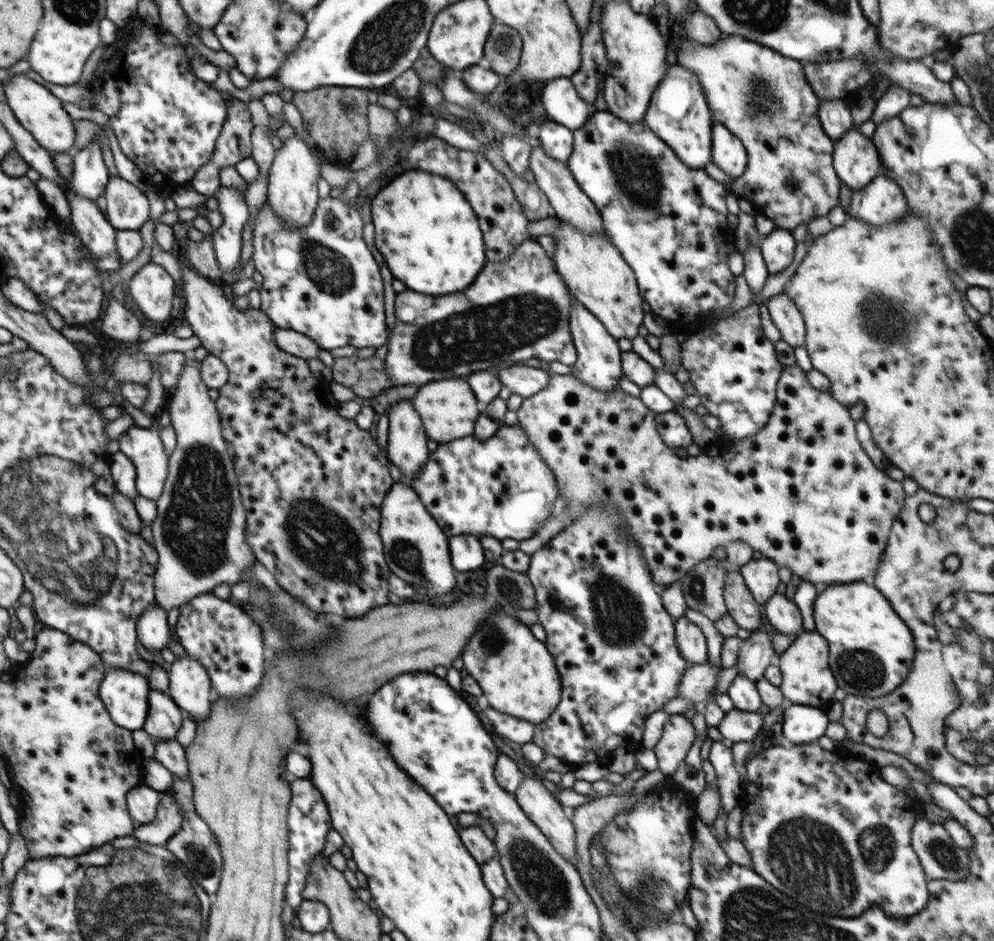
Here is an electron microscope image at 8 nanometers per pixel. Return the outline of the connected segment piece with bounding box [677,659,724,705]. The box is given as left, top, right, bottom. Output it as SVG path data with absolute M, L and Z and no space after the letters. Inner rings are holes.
M708 659L704 665L690 666L680 679L677 696L686 698L693 705L702 703L710 696L716 679L723 670L722 664L715 666Z

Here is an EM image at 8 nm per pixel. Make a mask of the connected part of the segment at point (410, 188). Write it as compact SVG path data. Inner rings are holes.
M425 170L404 172L372 200L375 247L406 289L432 296L466 290L487 262L483 232L471 204L455 184Z

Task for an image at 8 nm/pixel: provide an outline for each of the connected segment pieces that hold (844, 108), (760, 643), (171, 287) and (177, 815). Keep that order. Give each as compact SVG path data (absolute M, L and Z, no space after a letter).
M844 99L823 100L819 104L819 119L824 132L833 140L838 140L846 131L855 126L851 108Z
M763 624L743 641L736 664L740 676L756 682L763 677L768 666L779 666L780 654L777 654L771 641L773 634L772 628Z
M147 263L132 276L128 288L145 318L158 324L170 316L176 282L162 266Z
M162 793L154 820L136 826L131 835L140 842L163 846L180 830L182 823L183 812L177 802L169 794Z

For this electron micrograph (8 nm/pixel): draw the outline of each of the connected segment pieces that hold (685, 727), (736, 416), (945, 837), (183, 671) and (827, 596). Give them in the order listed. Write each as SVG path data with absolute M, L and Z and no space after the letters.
M677 713L668 717L663 726L662 736L653 748L658 758L658 768L666 776L671 776L684 762L695 737L689 715Z
M752 303L729 317L707 327L701 326L689 334L681 344L681 366L687 368L689 380L696 389L701 406L722 423L722 432L718 437L725 437L730 442L744 440L760 433L768 425L776 403L779 378L786 366L777 357L775 343L765 335L758 303Z
M916 819L911 845L929 880L964 880L970 874L966 849L957 847L941 823Z
M177 657L172 663L166 693L196 722L207 719L215 698L211 678L199 662L190 657Z
M870 581L820 588L813 604L813 617L815 629L829 644L830 670L846 694L880 698L905 682L915 655L914 635L884 593Z

